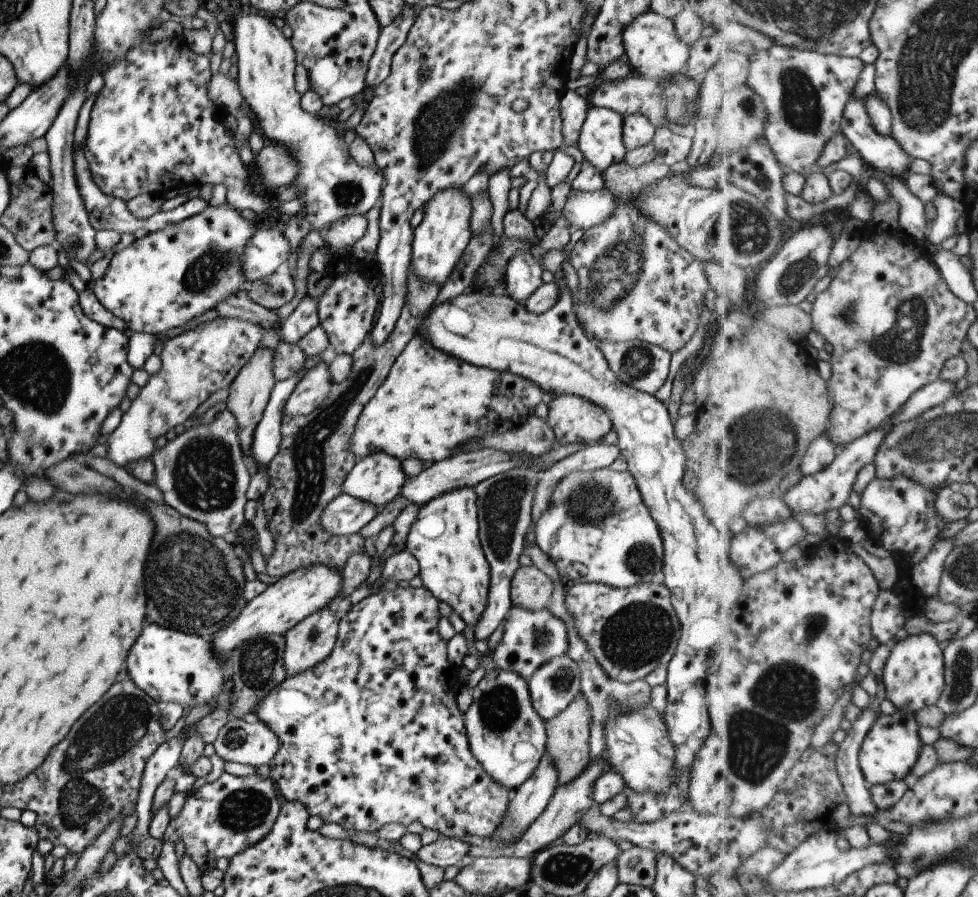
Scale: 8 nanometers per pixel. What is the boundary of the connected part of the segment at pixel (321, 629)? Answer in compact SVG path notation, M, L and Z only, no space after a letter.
M329 606L304 618L284 636L283 666L288 675L310 671L330 656L337 642L339 620Z

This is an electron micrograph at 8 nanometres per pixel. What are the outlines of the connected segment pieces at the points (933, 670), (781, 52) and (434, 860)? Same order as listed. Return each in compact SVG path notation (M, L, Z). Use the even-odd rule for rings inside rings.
M923 633L909 635L904 641L898 642L891 651L884 668L887 699L897 708L914 714L920 713L928 706L939 705L947 688L945 645L940 643L935 635Z
M778 44L752 57L748 85L764 98L768 106L769 122L765 137L787 171L810 174L812 166L818 162L828 142L843 133L845 111L864 68L866 64L860 57L828 55Z
M440 836L436 842L422 846L416 854L419 860L446 869L458 865L470 850L471 845L465 839Z

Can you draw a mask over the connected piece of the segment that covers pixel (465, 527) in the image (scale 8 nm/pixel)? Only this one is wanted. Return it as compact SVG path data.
M474 488L453 489L420 507L405 549L418 562L423 587L440 603L448 604L467 626L474 628L486 609L491 580L491 569L479 540L477 495Z

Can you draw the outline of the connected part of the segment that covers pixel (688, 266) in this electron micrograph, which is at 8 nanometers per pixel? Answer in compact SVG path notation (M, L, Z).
M622 160L602 171L604 187L619 198L619 208L603 224L585 231L570 256L570 263L579 277L579 290L574 299L577 306L575 315L585 333L592 338L618 343L637 339L673 354L684 348L692 335L700 331L707 312L716 301L701 262L681 248L662 226L629 204L629 200L643 187L669 174L668 165L654 160L639 168L628 167Z

